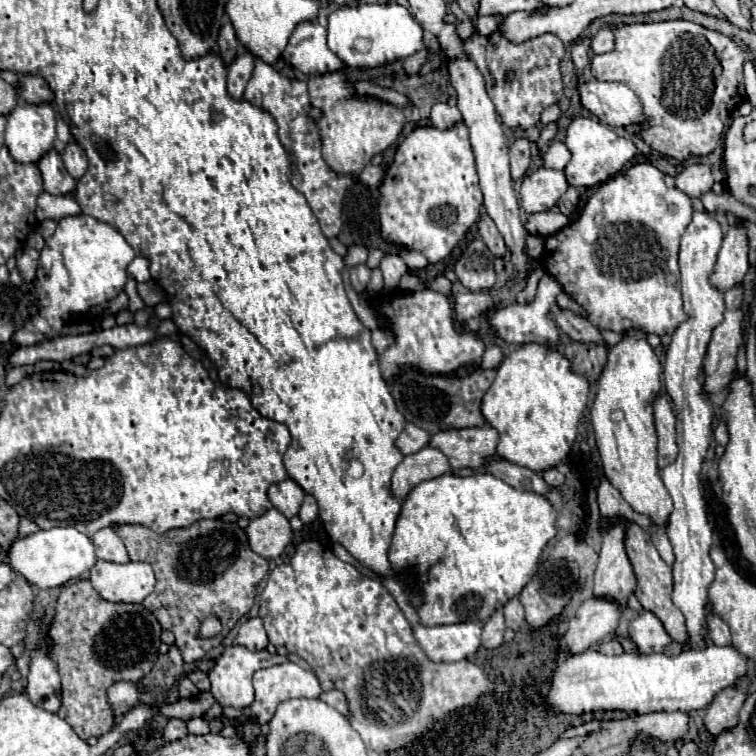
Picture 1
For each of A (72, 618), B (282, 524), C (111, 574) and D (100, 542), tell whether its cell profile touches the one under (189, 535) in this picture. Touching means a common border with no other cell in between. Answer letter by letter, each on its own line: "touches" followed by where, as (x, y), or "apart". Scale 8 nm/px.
A: touches (154, 615)
B: touches (251, 548)
C: touches (153, 571)
D: touches (122, 541)

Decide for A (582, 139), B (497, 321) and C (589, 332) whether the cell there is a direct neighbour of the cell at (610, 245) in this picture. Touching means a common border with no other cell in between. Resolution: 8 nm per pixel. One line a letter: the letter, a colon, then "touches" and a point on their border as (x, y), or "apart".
A: touches (611, 177)
B: touches (556, 280)
C: touches (592, 323)

